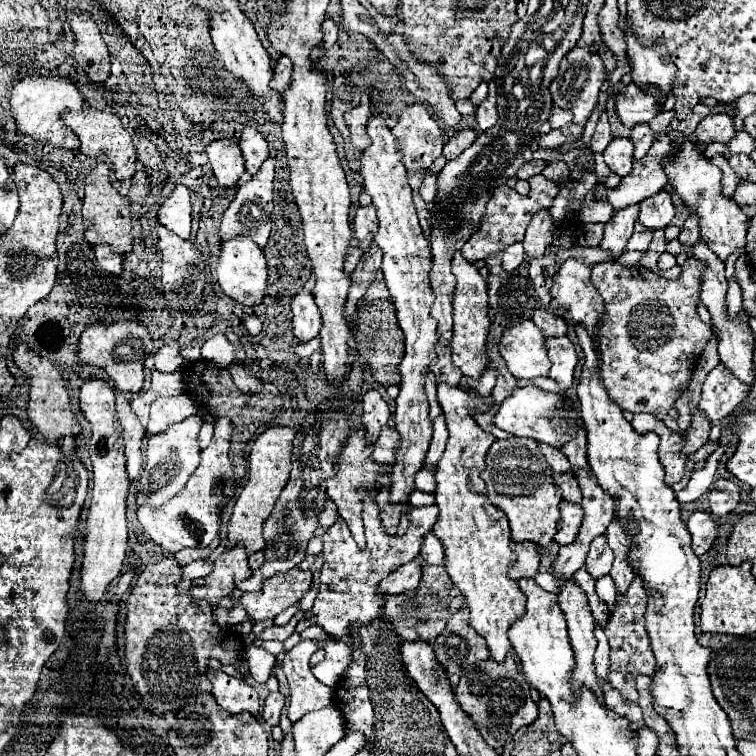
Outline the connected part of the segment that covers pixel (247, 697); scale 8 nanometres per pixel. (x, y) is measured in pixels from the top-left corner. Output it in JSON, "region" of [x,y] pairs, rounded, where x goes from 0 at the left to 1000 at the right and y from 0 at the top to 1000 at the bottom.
{"region":[[[275,885],[275,898],[280,901],[280,919],[286,930],[299,938],[302,943],[320,943],[328,940],[336,948],[344,943],[344,927],[336,909],[331,909],[317,896],[299,893],[296,888]]]}

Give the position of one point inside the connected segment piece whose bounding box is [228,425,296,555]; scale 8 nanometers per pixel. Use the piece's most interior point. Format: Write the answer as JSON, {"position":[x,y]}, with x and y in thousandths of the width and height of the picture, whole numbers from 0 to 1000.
{"position":[356,612]}

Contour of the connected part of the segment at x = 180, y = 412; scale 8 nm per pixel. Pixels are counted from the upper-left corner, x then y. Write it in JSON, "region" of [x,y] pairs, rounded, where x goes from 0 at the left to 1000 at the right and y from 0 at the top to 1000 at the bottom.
{"region":[[[235,522],[235,525],[209,525],[201,538],[198,538],[198,557],[193,570],[198,575],[204,573],[217,573],[222,565],[230,560],[243,557],[251,549],[262,546],[262,536],[251,522]]]}

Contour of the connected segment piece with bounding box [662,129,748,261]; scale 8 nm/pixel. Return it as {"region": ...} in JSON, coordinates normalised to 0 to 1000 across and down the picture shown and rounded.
{"region":[[[881,171],[881,179],[892,189],[892,202],[878,208],[876,213],[878,229],[884,231],[884,247],[905,266],[913,282],[923,284],[923,300],[926,300],[929,316],[955,345],[960,345],[960,340],[974,327],[984,327],[987,306],[989,306],[989,287],[984,284],[984,279],[976,274],[976,269],[968,261],[960,261],[955,255],[952,224],[947,224],[947,218],[942,218],[939,210],[934,210],[921,197],[921,192],[910,181],[905,181],[899,173]]]}

